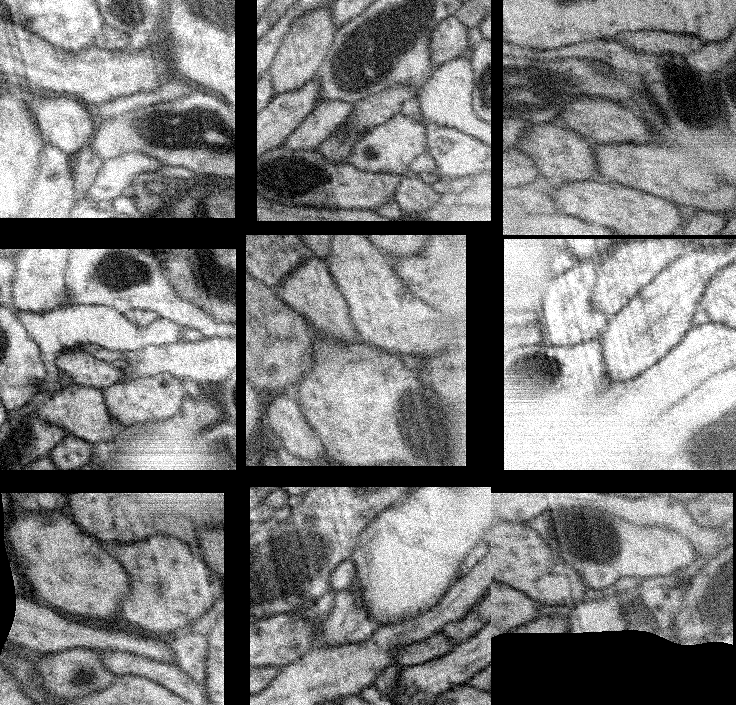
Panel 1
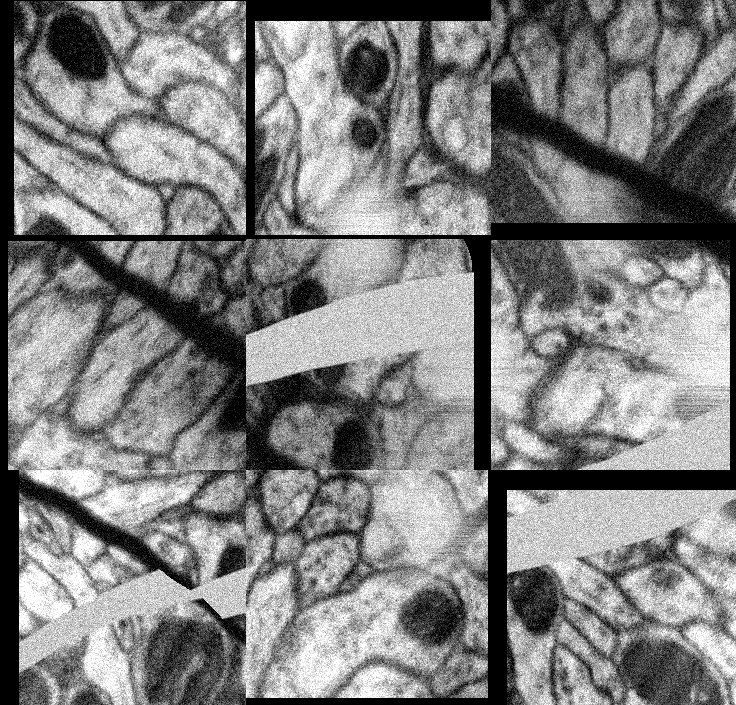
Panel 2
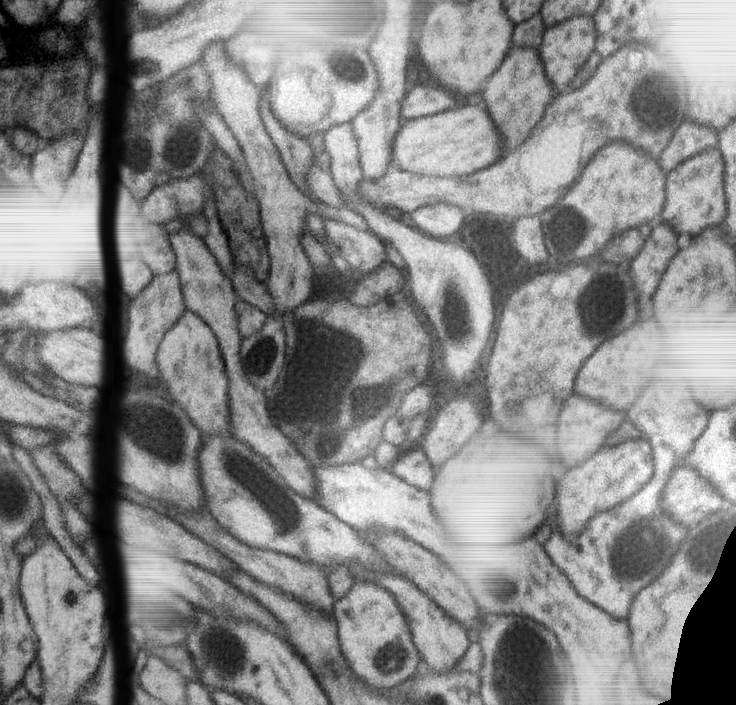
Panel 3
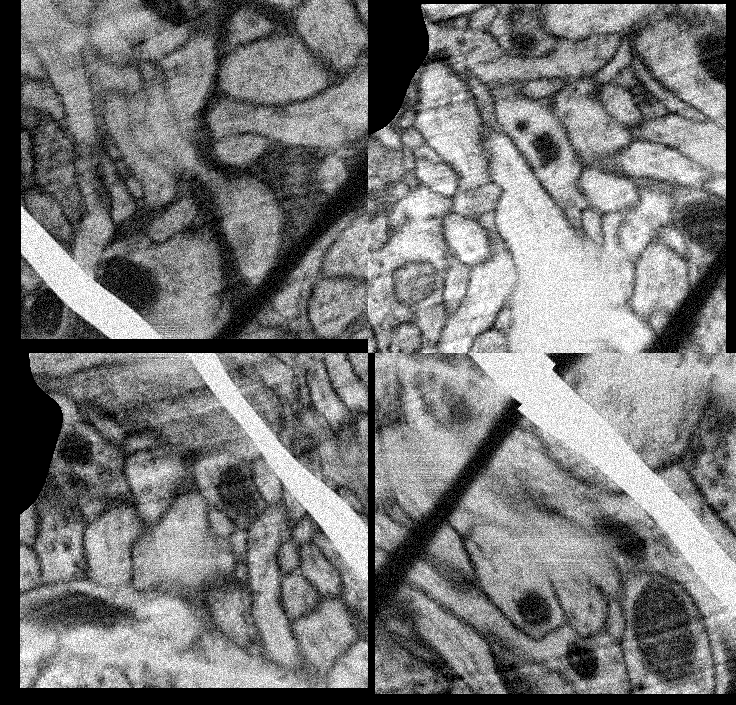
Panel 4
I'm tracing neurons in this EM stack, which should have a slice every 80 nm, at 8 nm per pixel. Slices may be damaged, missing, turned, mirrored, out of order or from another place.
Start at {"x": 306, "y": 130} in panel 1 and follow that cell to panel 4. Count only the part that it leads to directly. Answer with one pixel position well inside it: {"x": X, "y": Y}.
{"x": 612, "y": 194}

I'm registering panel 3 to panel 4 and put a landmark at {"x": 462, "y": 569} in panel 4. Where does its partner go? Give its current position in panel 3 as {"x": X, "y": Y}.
{"x": 324, "y": 627}

